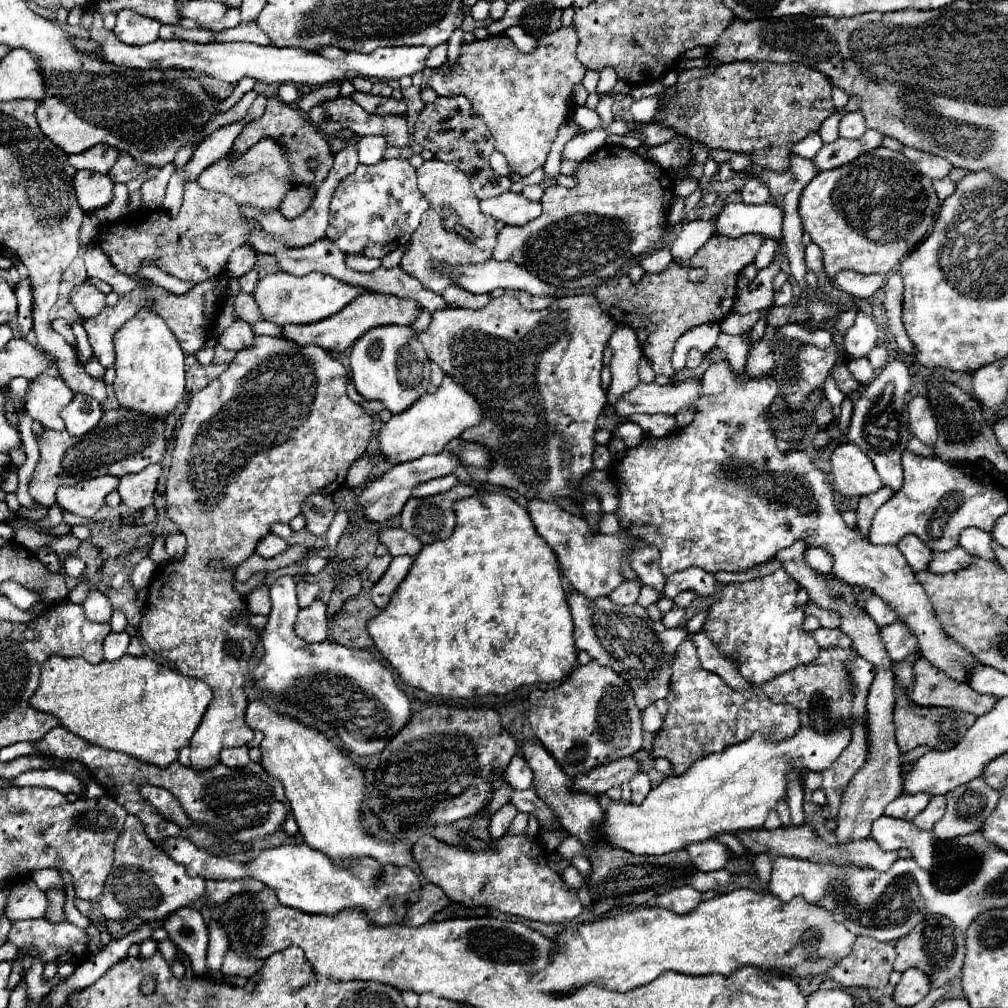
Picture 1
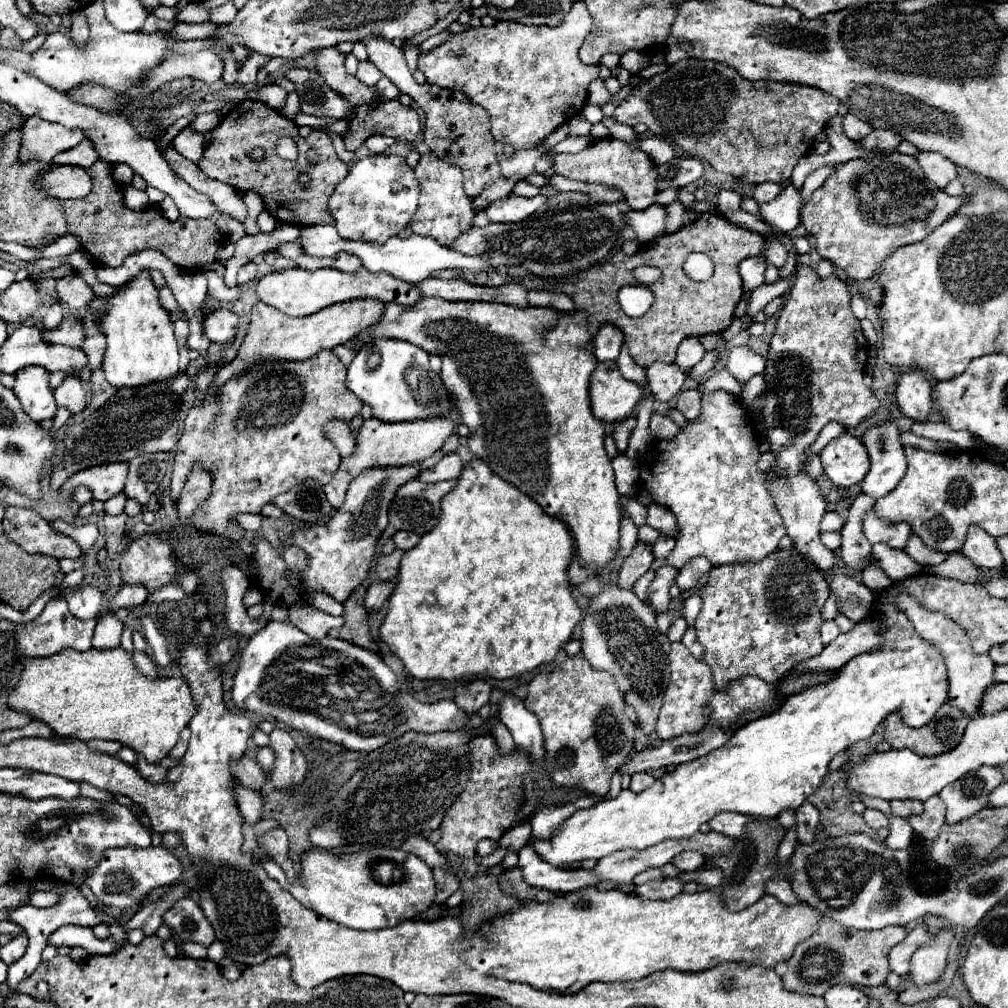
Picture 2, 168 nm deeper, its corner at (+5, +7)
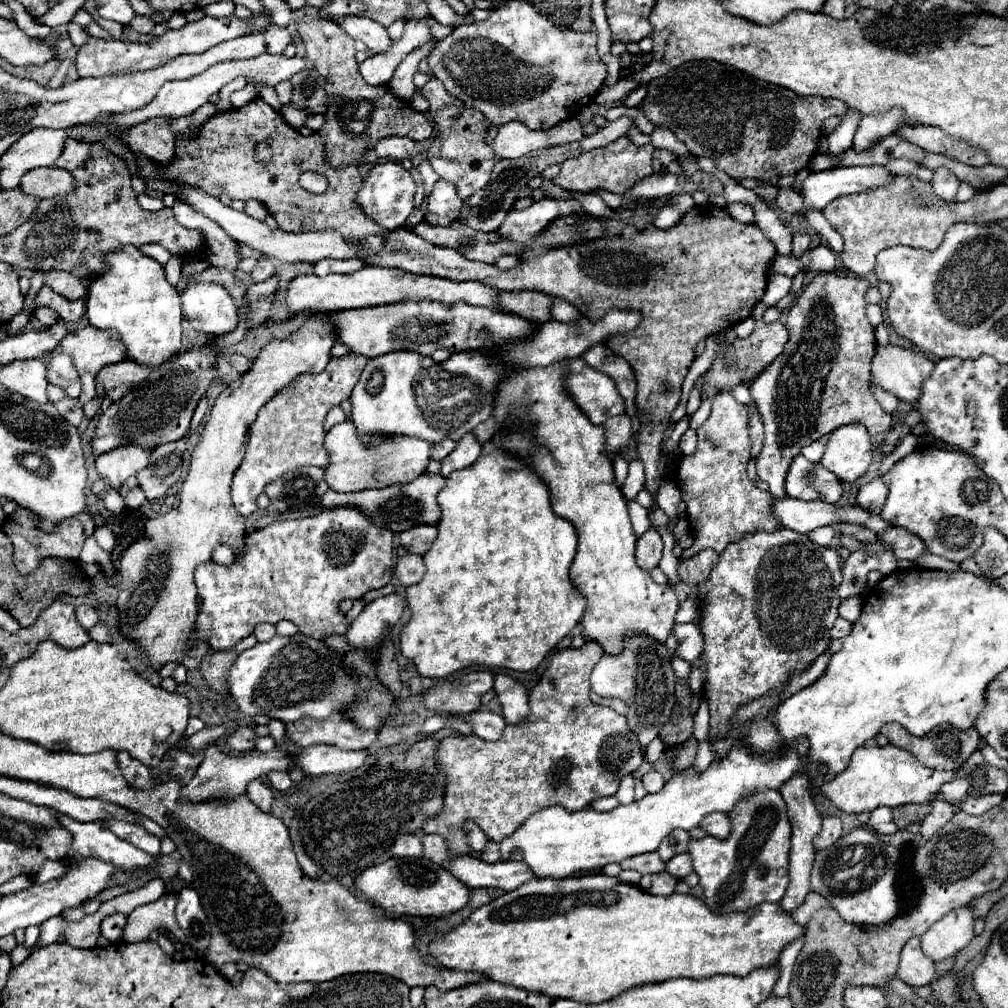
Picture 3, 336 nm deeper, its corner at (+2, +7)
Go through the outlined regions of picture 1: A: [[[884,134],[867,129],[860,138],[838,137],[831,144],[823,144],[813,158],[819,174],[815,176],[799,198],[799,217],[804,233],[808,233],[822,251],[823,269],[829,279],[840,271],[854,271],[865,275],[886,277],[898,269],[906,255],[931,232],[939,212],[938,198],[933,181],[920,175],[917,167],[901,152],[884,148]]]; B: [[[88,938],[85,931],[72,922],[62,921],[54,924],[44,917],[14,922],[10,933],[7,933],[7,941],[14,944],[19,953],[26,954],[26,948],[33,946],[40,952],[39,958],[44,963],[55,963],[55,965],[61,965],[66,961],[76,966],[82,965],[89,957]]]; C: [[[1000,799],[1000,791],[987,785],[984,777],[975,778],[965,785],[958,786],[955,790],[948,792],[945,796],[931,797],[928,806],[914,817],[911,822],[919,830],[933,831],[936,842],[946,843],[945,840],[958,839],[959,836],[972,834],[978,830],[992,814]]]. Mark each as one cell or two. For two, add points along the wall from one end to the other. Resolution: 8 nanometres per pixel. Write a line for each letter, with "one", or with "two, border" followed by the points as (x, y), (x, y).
A: two, border (882, 146), (879, 145), (844, 165), (819, 171)
B: one
C: two, border (945, 796), (946, 807), (944, 813), (933, 826), (933, 830)

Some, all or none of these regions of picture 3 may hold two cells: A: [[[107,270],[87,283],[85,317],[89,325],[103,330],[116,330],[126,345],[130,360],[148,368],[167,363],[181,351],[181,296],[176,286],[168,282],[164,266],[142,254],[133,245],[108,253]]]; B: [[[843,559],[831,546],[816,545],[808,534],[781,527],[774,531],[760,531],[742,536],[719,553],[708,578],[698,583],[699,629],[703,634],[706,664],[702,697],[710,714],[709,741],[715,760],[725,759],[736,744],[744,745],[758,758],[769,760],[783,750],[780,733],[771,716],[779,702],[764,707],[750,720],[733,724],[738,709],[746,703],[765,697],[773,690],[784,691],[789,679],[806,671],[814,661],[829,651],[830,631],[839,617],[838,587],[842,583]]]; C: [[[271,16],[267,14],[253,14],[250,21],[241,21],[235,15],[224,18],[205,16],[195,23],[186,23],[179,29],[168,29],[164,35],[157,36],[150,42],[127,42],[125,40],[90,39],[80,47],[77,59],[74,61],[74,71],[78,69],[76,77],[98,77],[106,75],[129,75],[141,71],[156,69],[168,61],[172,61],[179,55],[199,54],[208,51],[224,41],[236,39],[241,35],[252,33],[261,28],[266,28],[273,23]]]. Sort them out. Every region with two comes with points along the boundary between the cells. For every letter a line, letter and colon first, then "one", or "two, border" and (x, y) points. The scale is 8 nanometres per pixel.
A: one
B: one
C: one

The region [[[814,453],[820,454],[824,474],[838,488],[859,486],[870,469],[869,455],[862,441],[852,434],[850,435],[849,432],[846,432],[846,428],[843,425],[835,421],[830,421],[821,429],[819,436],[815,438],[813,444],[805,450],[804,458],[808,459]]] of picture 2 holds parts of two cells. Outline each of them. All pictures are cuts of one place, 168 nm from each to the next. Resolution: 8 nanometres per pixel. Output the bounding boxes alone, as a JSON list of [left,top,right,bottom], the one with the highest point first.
[[804,421,846,458],[820,432,870,488]]

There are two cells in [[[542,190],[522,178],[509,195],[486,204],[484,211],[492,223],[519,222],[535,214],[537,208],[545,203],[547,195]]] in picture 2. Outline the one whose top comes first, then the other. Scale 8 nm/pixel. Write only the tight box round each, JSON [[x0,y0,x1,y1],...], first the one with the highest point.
[[512,178,542,197],[484,192,547,223]]

